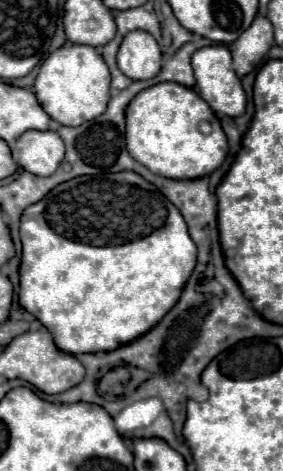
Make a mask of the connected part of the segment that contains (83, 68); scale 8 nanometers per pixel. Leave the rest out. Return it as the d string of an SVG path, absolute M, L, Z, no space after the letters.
M64 45L56 49L38 71L34 93L42 109L60 125L76 127L104 113L110 99L110 73L104 59L90 45Z

